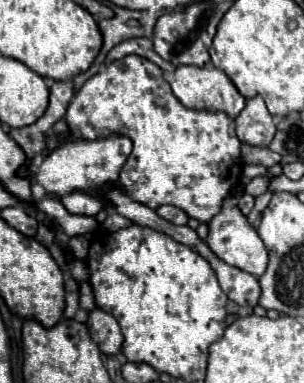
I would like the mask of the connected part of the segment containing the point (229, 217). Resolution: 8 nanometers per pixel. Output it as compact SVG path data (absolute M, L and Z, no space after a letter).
M232 193L224 199L222 203L222 211L212 217L212 221L208 223L210 225L210 233L208 233L208 239L206 243L210 245L210 249L222 259L226 261L228 265L232 267L238 267L254 277L260 277L264 271L266 271L266 265L268 265L268 251L262 243L262 239L258 237L258 233L250 227L248 219L240 213L238 209L238 193Z

